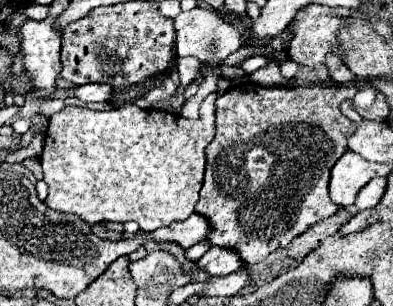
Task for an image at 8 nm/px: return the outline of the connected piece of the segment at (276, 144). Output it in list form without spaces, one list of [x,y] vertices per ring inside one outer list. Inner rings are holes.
[[[247,83],[243,87],[233,87],[227,93],[219,95],[215,101],[215,139],[207,145],[205,153],[207,153],[207,171],[205,171],[205,181],[199,193],[199,201],[195,205],[195,213],[203,215],[209,219],[211,231],[205,235],[205,241],[213,247],[227,247],[227,249],[235,249],[243,263],[247,265],[255,265],[261,259],[265,259],[269,253],[273,253],[277,247],[285,247],[289,245],[297,235],[301,235],[305,229],[309,229],[311,225],[315,225],[321,219],[331,217],[339,207],[329,199],[329,177],[331,177],[331,167],[335,165],[335,161],[347,151],[347,137],[351,135],[351,131],[357,127],[349,118],[343,116],[339,111],[339,105],[343,99],[353,99],[355,93],[359,89],[357,87],[261,87],[257,83]],[[237,173],[249,173],[249,181],[237,181]]]

